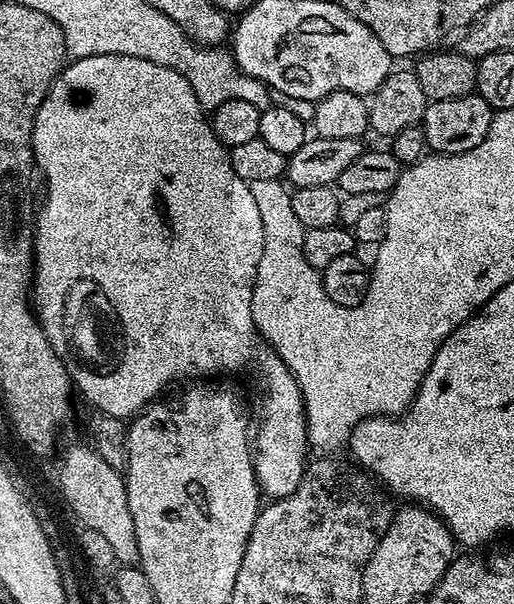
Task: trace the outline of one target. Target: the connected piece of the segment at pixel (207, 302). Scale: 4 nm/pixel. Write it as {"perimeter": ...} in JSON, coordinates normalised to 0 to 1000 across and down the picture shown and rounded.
{"perimeter":[[[177,91],[136,99],[103,132],[103,141],[64,194],[64,263],[76,286],[95,298],[95,321],[80,346],[76,339],[68,353],[68,439],[74,447],[103,445],[111,432],[119,432],[126,459],[150,459],[150,452],[173,452],[173,459],[189,459],[189,465],[204,472],[204,485],[220,492],[220,505],[235,512],[235,525],[243,525],[243,546],[251,551],[251,591],[245,591],[245,604],[235,618],[220,624],[161,621],[146,631],[148,649],[156,656],[160,651],[191,684],[251,694],[272,684],[284,671],[307,662],[327,646],[321,642],[350,624],[407,627],[412,626],[407,624],[412,618],[461,618],[494,598],[502,621],[516,629],[516,652],[500,671],[500,690],[496,684],[492,778],[500,783],[500,800],[510,818],[518,825],[537,826],[566,820],[574,806],[582,806],[593,786],[605,738],[593,712],[593,669],[582,634],[551,601],[551,594],[543,594],[512,568],[488,522],[492,470],[504,442],[504,422],[512,422],[512,363],[504,363],[504,341],[488,325],[484,301],[457,286],[446,252],[442,242],[418,224],[409,195],[387,171],[372,137],[364,137],[364,131],[348,124],[348,118],[333,118],[333,111],[309,111],[309,104],[286,104],[286,98],[263,98],[255,91]]]}

